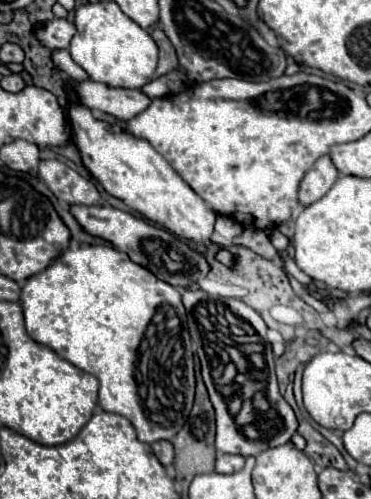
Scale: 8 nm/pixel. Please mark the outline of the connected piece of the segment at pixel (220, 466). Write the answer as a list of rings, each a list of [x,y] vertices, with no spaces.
[[[219,454],[217,462],[215,462],[215,472],[219,474],[233,474],[239,472],[245,464],[243,456],[235,456],[235,454]]]

